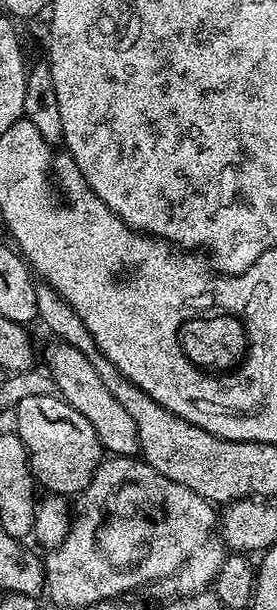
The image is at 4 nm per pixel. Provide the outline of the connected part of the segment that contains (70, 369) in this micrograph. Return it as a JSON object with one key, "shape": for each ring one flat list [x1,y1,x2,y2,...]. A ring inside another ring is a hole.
{"shape":[[61,341,52,343,54,344,46,351,44,367,54,379,57,394,65,399,68,405,72,405,72,409,88,417,92,429,96,429,96,437,111,456,137,456,139,454,137,427,135,421,132,421,131,414,116,401,115,397,112,397,111,393,108,393,88,357,68,343]]}

